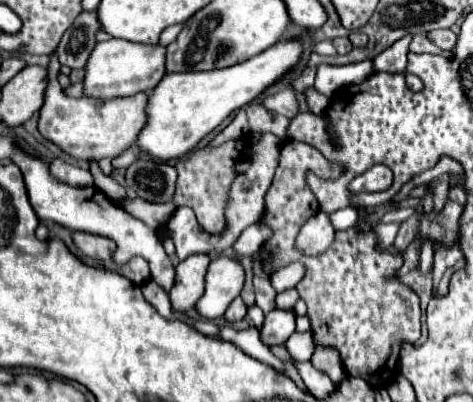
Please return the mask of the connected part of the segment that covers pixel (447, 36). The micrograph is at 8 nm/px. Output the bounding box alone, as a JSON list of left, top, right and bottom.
[428,30,456,50]

